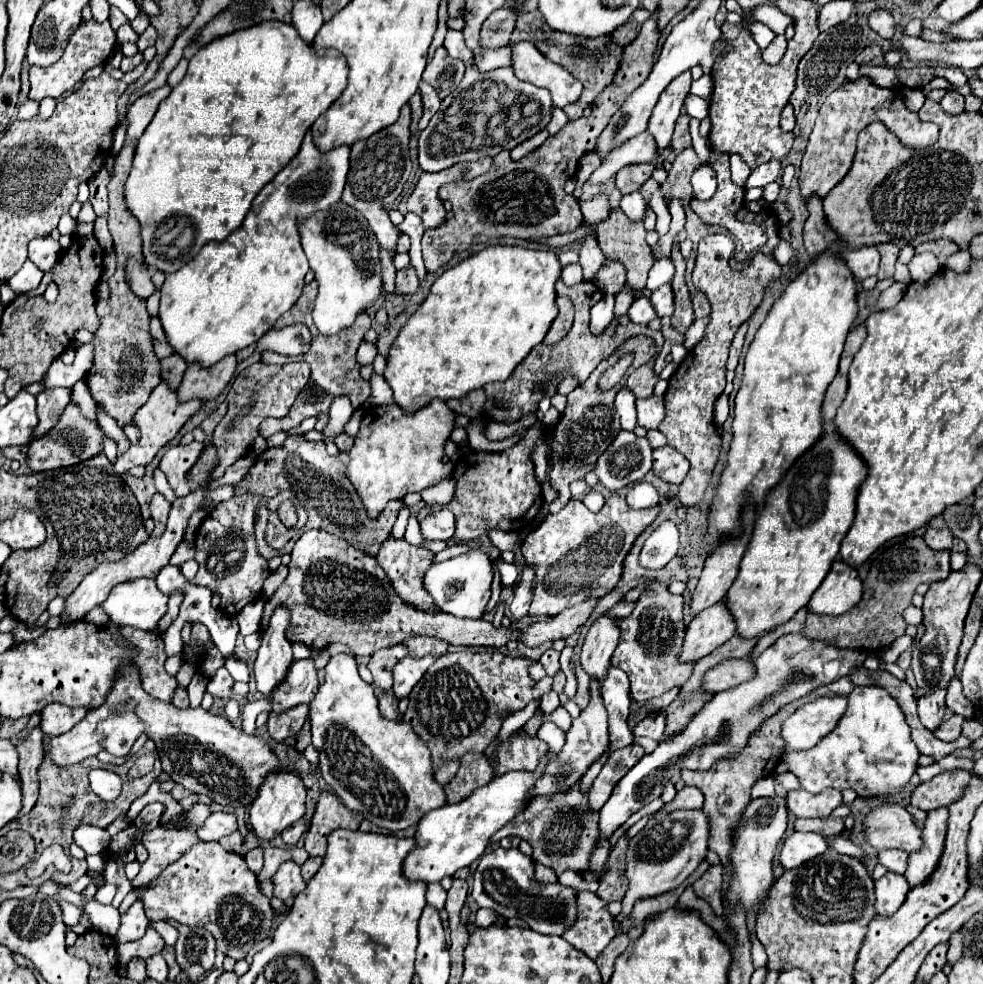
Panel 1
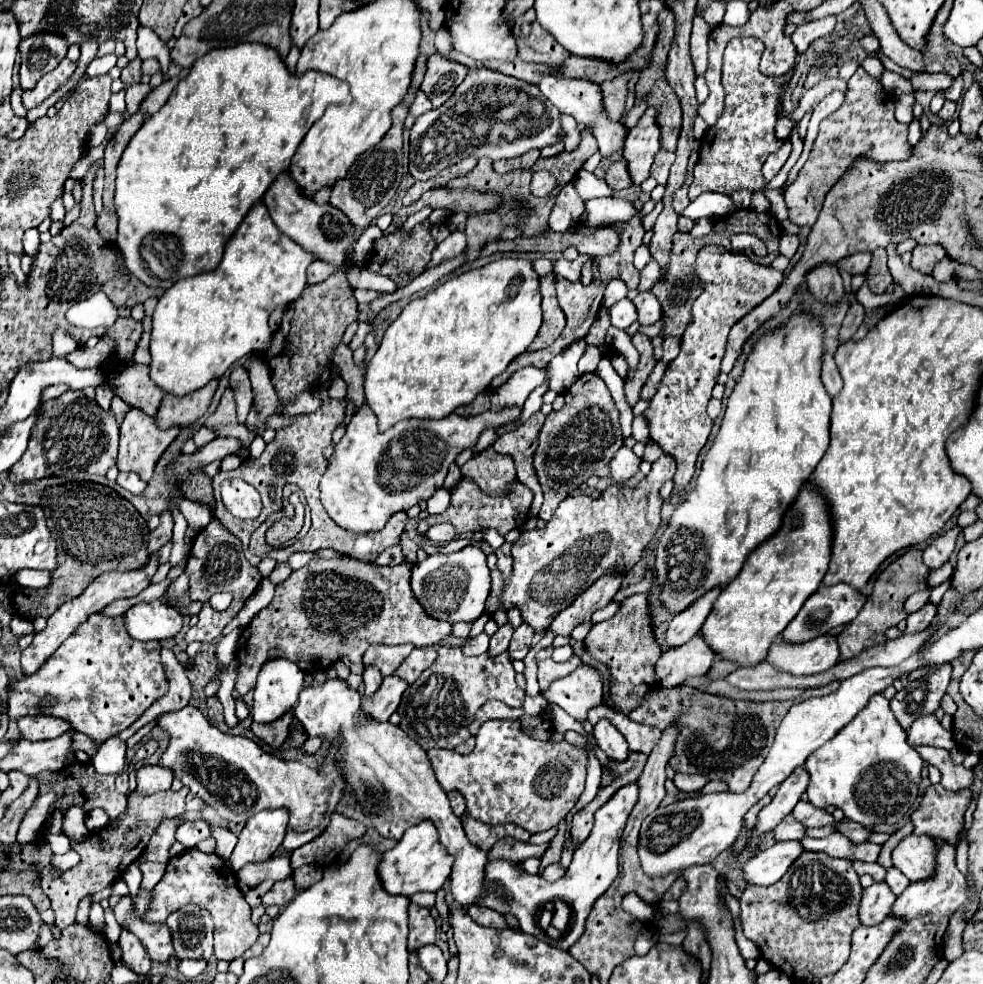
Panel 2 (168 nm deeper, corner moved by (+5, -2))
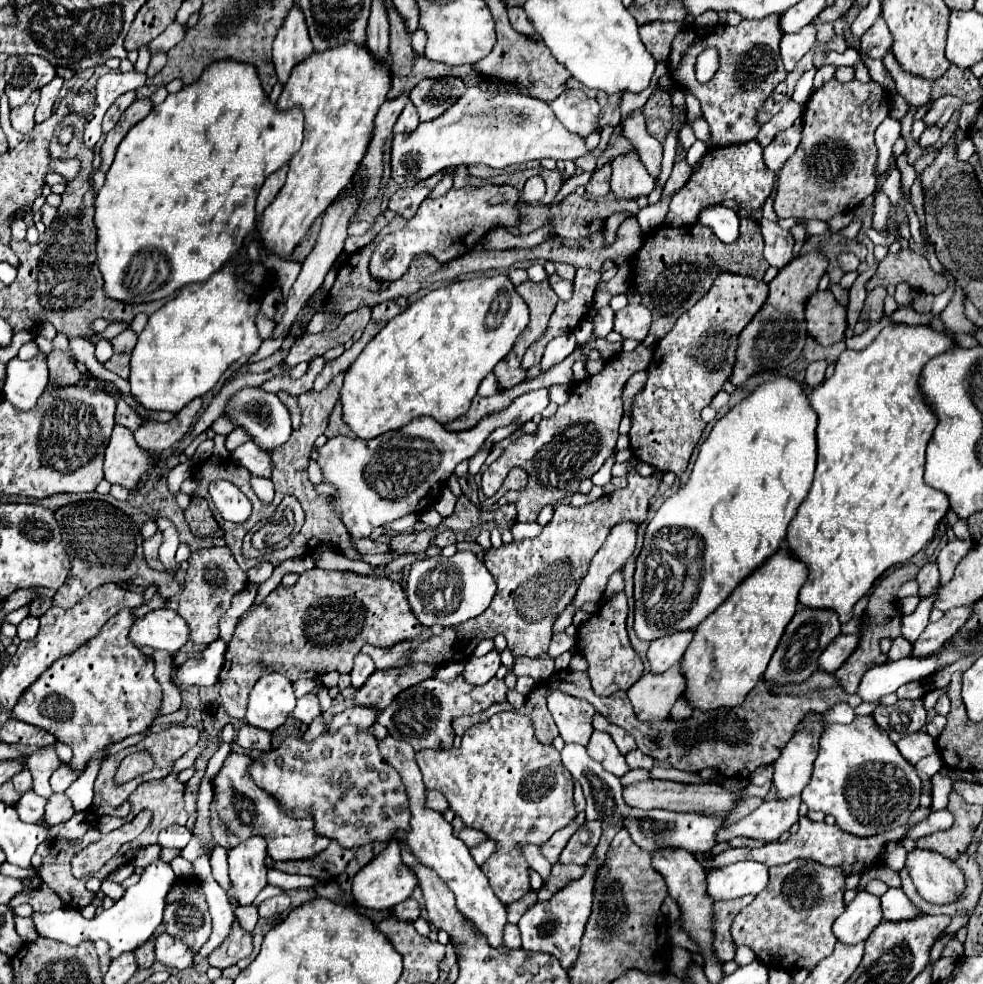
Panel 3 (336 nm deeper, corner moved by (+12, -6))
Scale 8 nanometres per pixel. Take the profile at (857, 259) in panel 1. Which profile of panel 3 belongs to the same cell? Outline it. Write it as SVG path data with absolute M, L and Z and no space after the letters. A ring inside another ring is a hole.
M842 254L842 256L838 256L838 262L840 262L840 268L842 268L844 272L852 272L852 270L856 270L858 264L860 264L860 260L858 260L854 254Z

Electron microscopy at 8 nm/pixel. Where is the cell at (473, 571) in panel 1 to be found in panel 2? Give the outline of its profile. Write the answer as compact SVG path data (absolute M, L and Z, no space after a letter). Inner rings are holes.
M465 546L459 552L427 556L413 566L411 588L431 618L447 622L475 622L485 610L485 600L491 588L485 554L479 546Z

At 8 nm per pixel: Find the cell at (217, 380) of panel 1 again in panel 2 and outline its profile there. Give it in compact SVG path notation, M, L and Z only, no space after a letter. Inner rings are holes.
M219 380L209 382L205 390L197 390L197 394L187 394L185 398L173 398L173 394L165 394L159 406L159 412L155 414L157 426L161 430L173 428L173 426L177 428L191 426L207 412L217 386L219 386Z

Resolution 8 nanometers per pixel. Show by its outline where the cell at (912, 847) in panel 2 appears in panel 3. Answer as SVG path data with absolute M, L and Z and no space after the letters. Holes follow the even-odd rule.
M914 848L906 854L904 868L908 870L918 894L930 904L954 902L964 890L962 870L942 854Z

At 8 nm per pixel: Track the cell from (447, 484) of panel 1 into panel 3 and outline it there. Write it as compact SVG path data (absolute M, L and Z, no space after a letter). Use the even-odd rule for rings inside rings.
M434 506L422 510L422 514L418 514L418 518L420 518L420 522L424 522L424 524L428 524L428 526L438 526L440 520L442 520L442 516L436 512Z

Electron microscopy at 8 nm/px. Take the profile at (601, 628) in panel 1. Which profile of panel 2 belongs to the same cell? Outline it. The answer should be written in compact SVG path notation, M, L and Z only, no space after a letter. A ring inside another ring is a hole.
M583 664L573 674L551 682L543 692L549 704L557 704L577 722L587 720L587 712L603 704L603 682L597 668Z

